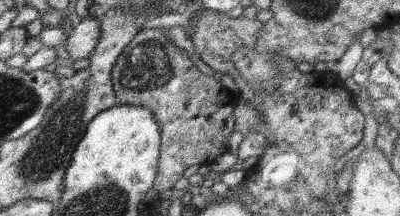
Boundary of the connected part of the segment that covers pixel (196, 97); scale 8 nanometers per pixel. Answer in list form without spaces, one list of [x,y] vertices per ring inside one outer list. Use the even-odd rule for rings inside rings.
[[[145,28],[123,49],[111,69],[113,89],[119,105],[141,106],[153,113],[161,131],[160,157],[154,188],[157,192],[171,191],[184,171],[194,165],[211,165],[217,157],[230,152],[228,137],[235,131],[235,109],[238,92],[229,90],[214,76],[207,76],[193,64],[190,54],[175,45],[163,28]]]

